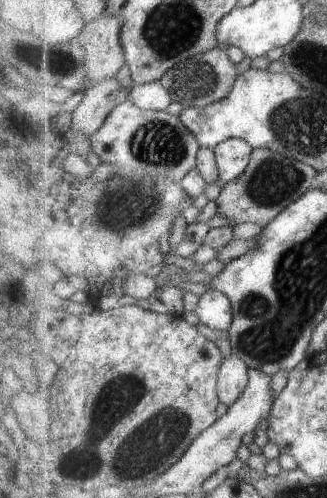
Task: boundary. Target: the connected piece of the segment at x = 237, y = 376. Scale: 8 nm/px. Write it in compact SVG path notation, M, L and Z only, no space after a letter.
M234 353L223 358L220 373L220 400L228 407L237 403L249 385L250 367Z

